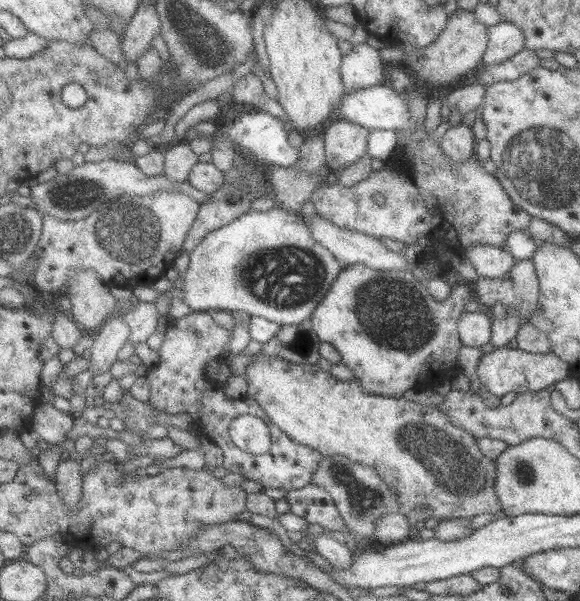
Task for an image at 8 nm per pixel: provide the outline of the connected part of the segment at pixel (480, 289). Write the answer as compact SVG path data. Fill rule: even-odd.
M515 259L503 277L478 277L473 288L475 300L487 313L490 313L492 304L500 304L505 310L515 309L521 322L527 323L529 315L537 307L539 289L531 259Z

